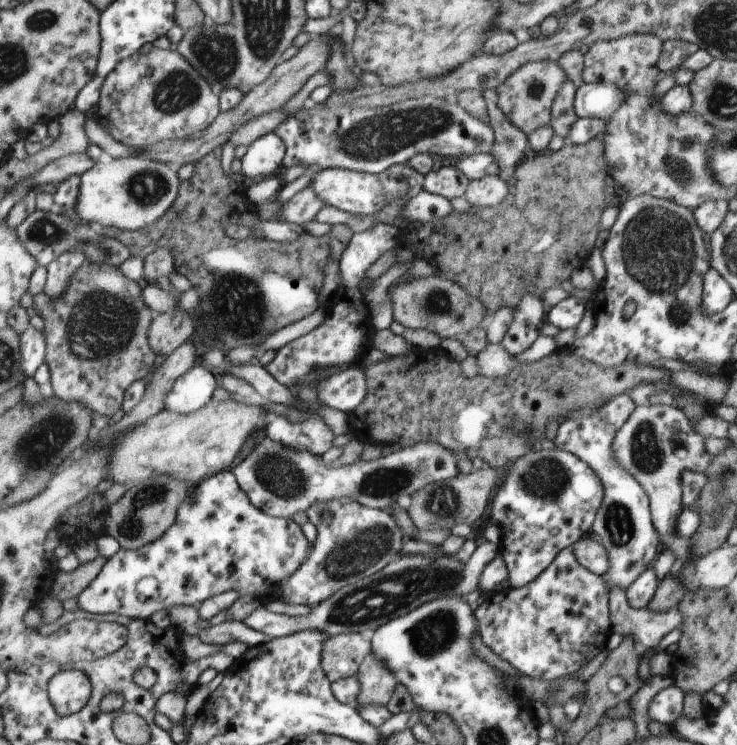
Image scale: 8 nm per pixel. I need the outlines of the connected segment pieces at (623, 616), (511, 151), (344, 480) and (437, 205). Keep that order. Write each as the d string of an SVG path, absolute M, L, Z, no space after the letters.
M612 588L609 590L609 619L610 628L612 632L617 632L624 636L624 638L632 638L634 640L634 646L636 646L636 652L645 654L644 659L641 660L640 666L638 666L638 676L642 678L642 682L646 681L650 676L649 660L654 655L654 650L658 648L660 640L672 632L674 628L680 628L682 626L682 616L678 612L678 607L671 608L666 612L652 612L647 609L632 608L628 604L628 600L625 598L625 592L622 588Z
M497 89L485 90L483 98L486 102L485 110L490 118L490 125L494 130L494 144L490 154L500 166L500 179L508 182L514 176L515 168L519 165L528 150L528 137L517 126L506 118L506 114L498 106Z
M266 437L238 466L232 468L232 472L258 510L273 517L290 519L296 512L306 512L314 502L340 498L352 498L368 508L388 509L392 502L407 507L410 496L417 490L461 473L456 455L440 442L416 442L378 460L360 458L348 465L337 461L326 466L321 456L286 448Z
M422 189L414 198L404 206L402 214L410 222L442 222L442 218L448 218L454 212L452 203L442 196L430 194Z

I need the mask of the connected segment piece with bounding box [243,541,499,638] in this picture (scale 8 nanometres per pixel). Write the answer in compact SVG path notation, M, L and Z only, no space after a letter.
M482 542L472 553L468 562L460 562L457 556L446 554L404 554L387 564L372 576L364 577L351 585L337 590L330 598L312 606L311 612L303 616L289 616L270 612L263 607L250 614L244 624L255 631L263 632L270 638L278 638L296 634L305 630L320 630L326 636L342 633L363 633L369 636L380 626L388 624L401 616L414 612L416 608L434 602L442 596L458 596L465 599L469 593L478 591L478 580L496 556L499 548L491 542Z

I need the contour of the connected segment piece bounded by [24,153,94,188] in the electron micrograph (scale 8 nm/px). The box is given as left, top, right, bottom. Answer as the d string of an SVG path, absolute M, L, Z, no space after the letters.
M69 154L46 164L24 180L28 179L27 181L32 185L31 188L37 188L42 184L57 185L68 180L70 176L82 176L92 166L94 166L94 160L88 154Z

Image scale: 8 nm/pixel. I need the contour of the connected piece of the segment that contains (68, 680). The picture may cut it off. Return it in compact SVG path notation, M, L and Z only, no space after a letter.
M80 670L62 671L56 678L49 699L62 717L77 713L90 698L91 684Z

